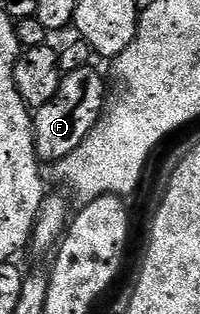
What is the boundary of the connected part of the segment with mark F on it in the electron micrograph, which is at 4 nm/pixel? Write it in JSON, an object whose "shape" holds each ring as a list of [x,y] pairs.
{"shape":[[[88,65],[81,69],[66,72],[63,80],[59,82],[59,88],[53,97],[53,101],[34,108],[35,155],[39,158],[40,164],[54,165],[60,163],[65,157],[69,157],[69,153],[73,153],[73,149],[77,149],[77,145],[81,145],[81,141],[85,141],[85,137],[89,137],[89,133],[98,125],[99,118],[103,116],[109,102],[109,83],[107,79],[106,83],[93,68],[94,66]]]}

